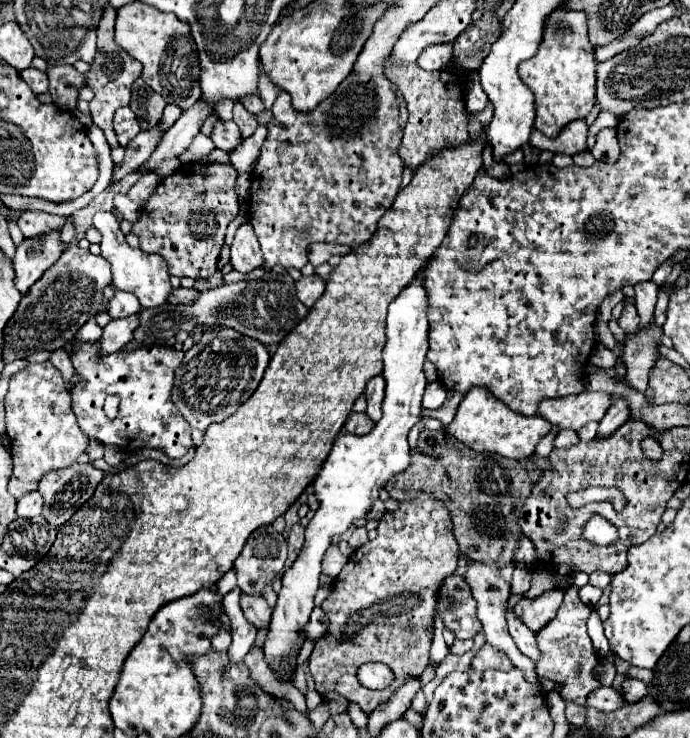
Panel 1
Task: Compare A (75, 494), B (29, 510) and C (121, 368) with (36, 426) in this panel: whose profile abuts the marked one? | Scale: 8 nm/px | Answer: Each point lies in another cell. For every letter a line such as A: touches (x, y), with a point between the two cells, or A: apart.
A: touches (53, 470)
B: touches (26, 493)
C: touches (76, 417)

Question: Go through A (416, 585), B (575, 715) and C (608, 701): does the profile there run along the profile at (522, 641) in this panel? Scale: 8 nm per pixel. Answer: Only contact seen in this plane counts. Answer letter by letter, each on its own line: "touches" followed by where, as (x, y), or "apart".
A: apart
B: apart
C: apart

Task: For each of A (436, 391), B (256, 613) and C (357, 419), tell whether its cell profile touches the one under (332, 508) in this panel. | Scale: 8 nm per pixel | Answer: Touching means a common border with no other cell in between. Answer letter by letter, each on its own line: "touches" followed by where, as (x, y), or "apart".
A: touches (423, 396)
B: touches (270, 618)
C: touches (357, 434)

